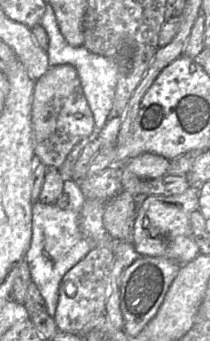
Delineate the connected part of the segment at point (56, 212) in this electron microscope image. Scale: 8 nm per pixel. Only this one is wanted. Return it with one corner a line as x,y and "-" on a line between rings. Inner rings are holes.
65,180
63,192
69,198
67,209
54,204
44,204
39,200
32,204
32,236
25,260
28,264
32,282
38,287
46,304
46,311
54,318
59,298
59,285
63,276
74,267
93,248
93,243
86,238
78,225
78,217
85,197
79,182

